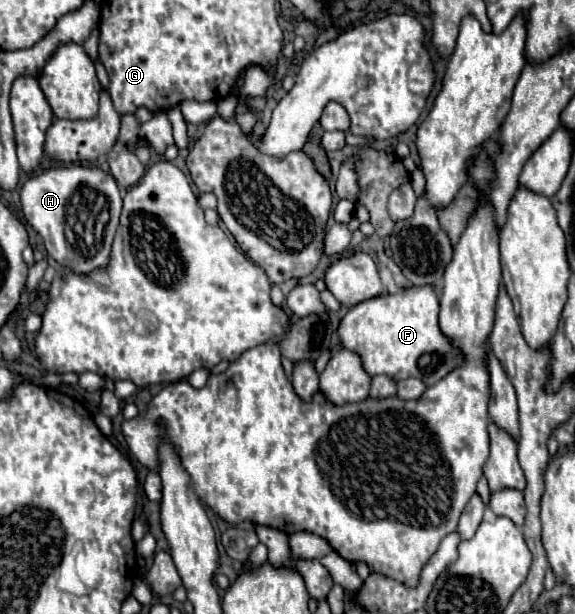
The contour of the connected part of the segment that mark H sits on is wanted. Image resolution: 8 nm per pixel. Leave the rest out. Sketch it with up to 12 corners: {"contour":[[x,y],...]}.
{"contour":[[79,164],[23,184],[25,220],[77,274],[109,264],[111,174]]}

